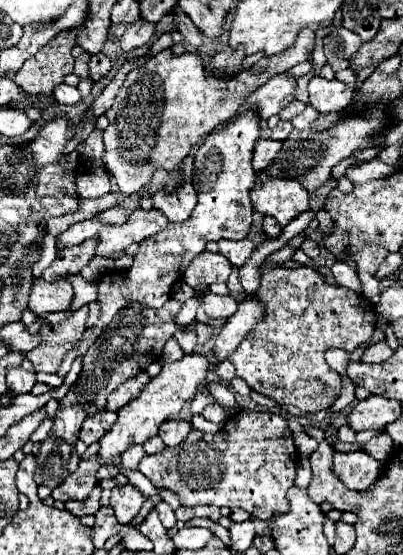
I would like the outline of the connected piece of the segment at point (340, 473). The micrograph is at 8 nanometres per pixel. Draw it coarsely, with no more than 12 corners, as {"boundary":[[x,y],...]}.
{"boundary":[[334,451],[332,473],[350,491],[364,491],[356,453]]}

